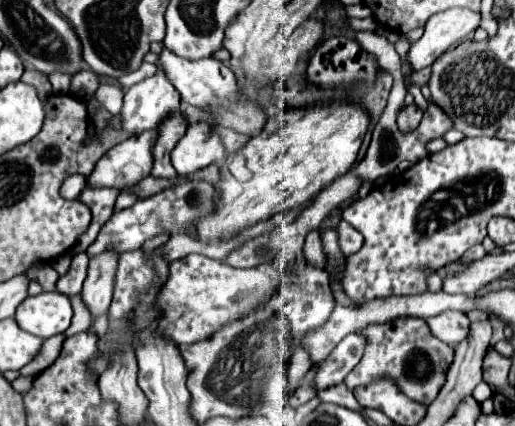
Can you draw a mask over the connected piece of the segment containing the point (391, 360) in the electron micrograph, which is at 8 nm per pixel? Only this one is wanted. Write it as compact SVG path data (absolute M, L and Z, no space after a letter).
M392 320L392 324L380 324L380 328L368 328L368 332L360 334L368 336L368 352L364 352L364 360L360 360L360 364L348 374L348 380L344 380L348 390L354 392L358 386L390 378L410 400L424 406L434 402L440 388L446 384L446 374L454 360L454 348L432 336L424 320Z

